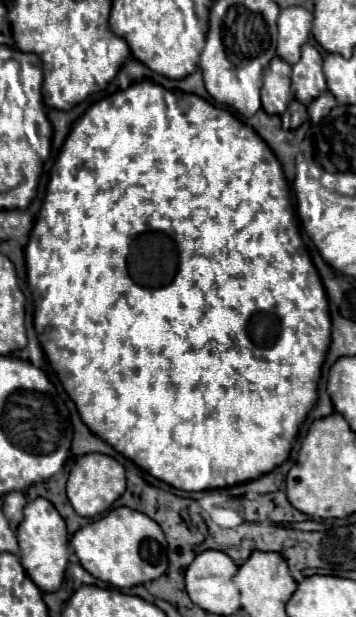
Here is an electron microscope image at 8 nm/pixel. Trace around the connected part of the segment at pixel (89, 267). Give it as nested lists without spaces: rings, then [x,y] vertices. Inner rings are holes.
[[[147,81],[107,95],[91,105],[65,139],[61,155],[53,165],[39,219],[25,247],[27,281],[34,302],[33,324],[53,371],[75,401],[83,423],[97,437],[175,489],[205,491],[231,487],[273,471],[289,457],[299,425],[317,401],[317,381],[331,341],[327,295],[302,240],[293,243],[295,239],[291,239],[291,233],[297,233],[299,227],[289,203],[289,187],[281,163],[267,143],[229,111],[193,93],[181,91],[175,95],[165,91],[163,105],[159,103],[159,115],[163,109],[163,117],[157,119],[151,117],[151,105],[147,101],[151,101],[151,83]]]

